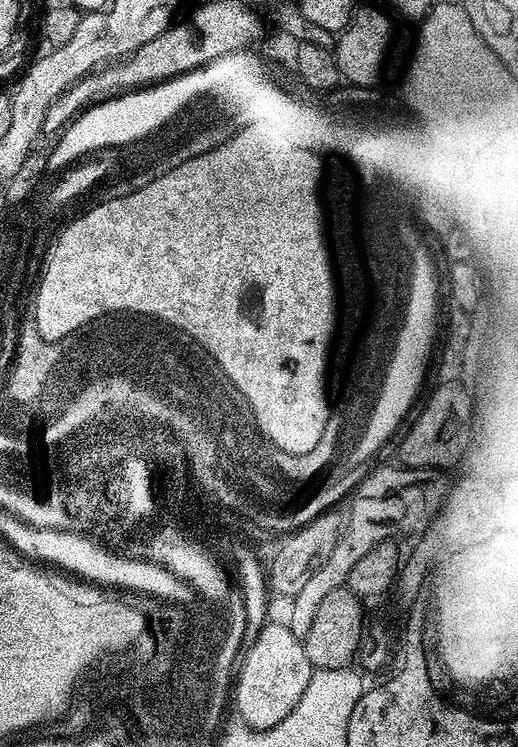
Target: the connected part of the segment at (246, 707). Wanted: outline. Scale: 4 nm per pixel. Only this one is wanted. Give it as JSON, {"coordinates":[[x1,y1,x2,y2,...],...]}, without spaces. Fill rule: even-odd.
{"coordinates":[[292,633,284,636,268,636,261,634,243,663,239,665,238,675,234,680,234,706,249,728,261,730,273,728,282,722,294,706,298,706,298,698,306,694,306,686,314,671,310,658,306,658,306,650,299,637]]}

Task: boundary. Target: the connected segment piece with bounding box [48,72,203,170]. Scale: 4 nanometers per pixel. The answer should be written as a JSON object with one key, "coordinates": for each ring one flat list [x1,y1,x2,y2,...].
{"coordinates":[[185,72,183,76,174,76,170,80,161,80,159,84,141,88,134,92,125,92,115,100,103,100,101,104,94,104,85,108,59,133,56,145,48,156,48,164,57,170,67,169,75,165,79,155,86,150,98,150,121,144,123,140,130,140,133,136,140,136,153,125,159,124,169,113,174,112,179,104,191,96,196,89,200,89,202,78,192,72]]}

